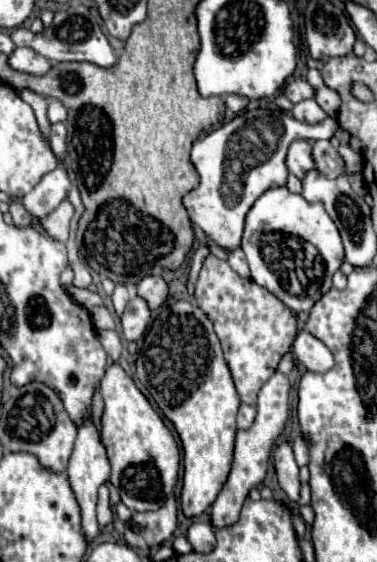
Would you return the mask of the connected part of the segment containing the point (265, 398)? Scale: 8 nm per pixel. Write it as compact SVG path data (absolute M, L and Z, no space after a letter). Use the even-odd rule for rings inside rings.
M274 374L262 386L262 390L258 394L256 420L254 420L252 428L248 428L248 432L238 430L236 446L234 446L234 464L232 464L228 482L224 484L224 488L218 494L218 498L210 506L210 524L212 524L214 530L220 530L220 528L236 524L238 516L240 516L240 508L242 508L248 492L252 488L256 488L264 480L266 468L268 468L268 460L270 460L270 452L272 452L272 444L280 436L290 412L289 394L290 382L288 382L288 378L284 374Z

